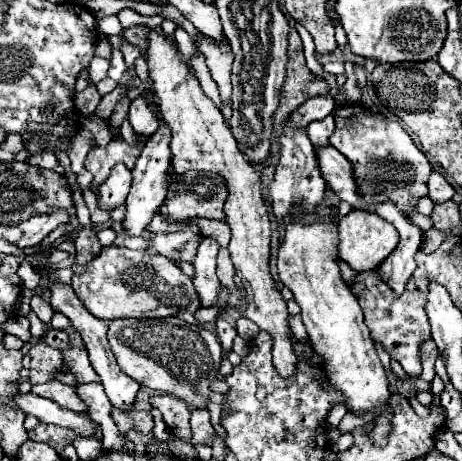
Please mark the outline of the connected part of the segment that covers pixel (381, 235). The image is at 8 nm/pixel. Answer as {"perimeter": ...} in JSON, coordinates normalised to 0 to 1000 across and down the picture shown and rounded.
{"perimeter":[[[762,453],[749,471],[736,475],[732,484],[732,549],[745,570],[753,570],[771,592],[805,588],[814,584],[861,531],[861,501],[848,484],[831,479],[823,466],[805,458],[784,458],[784,453]]]}

